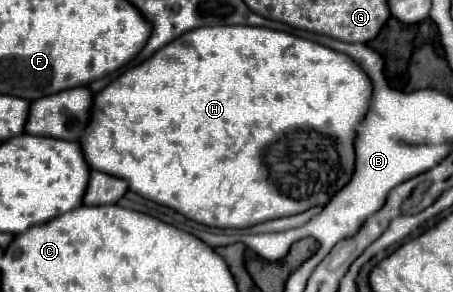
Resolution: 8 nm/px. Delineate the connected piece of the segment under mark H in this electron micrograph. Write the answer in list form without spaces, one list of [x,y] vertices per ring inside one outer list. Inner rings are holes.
[[[204,26],[204,28],[196,28],[196,30],[190,30],[186,34],[182,34],[178,40],[166,44],[166,48],[160,48],[152,58],[148,58],[146,62],[126,70],[122,76],[118,76],[110,86],[106,86],[102,92],[98,92],[94,98],[94,106],[92,106],[92,118],[90,118],[90,124],[86,128],[86,136],[82,136],[80,140],[80,146],[82,146],[82,152],[86,156],[86,162],[90,164],[92,170],[98,170],[98,172],[106,172],[110,176],[120,176],[122,180],[128,182],[130,190],[148,198],[148,200],[154,200],[158,204],[164,204],[168,208],[174,208],[178,210],[180,214],[184,214],[186,218],[194,220],[194,222],[200,222],[200,224],[206,224],[206,226],[212,226],[212,228],[250,228],[254,224],[260,224],[260,222],[268,222],[268,220],[276,220],[276,218],[284,218],[284,216],[294,216],[294,214],[300,214],[300,212],[306,212],[308,208],[314,208],[314,206],[326,206],[336,192],[340,192],[352,178],[354,174],[354,168],[356,168],[356,152],[354,152],[354,140],[358,136],[358,124],[364,120],[364,116],[368,114],[370,110],[370,96],[372,96],[372,82],[368,78],[368,74],[360,68],[358,62],[354,62],[350,56],[342,54],[342,52],[336,52],[332,48],[326,48],[322,44],[316,44],[312,40],[306,40],[306,38],[298,38],[298,36],[292,36],[288,32],[280,32],[280,30],[270,30],[270,28],[258,28],[258,26]]]

